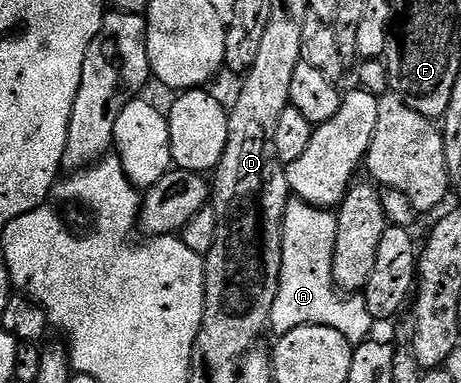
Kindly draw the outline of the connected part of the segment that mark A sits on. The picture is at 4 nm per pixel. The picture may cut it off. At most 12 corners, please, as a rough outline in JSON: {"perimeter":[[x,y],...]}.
{"perimeter":[[288,199],[276,337],[329,326],[372,335],[362,294],[331,277],[334,211]]}

